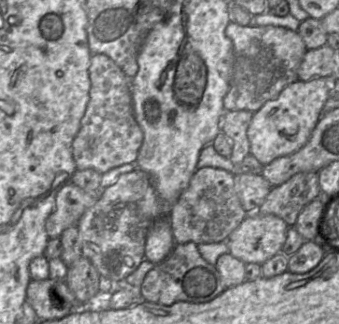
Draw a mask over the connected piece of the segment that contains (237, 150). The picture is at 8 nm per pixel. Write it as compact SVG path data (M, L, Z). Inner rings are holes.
M226 111L221 118L221 132L232 143L230 160L235 166L239 166L243 159L250 154L247 129L253 117L251 111Z

